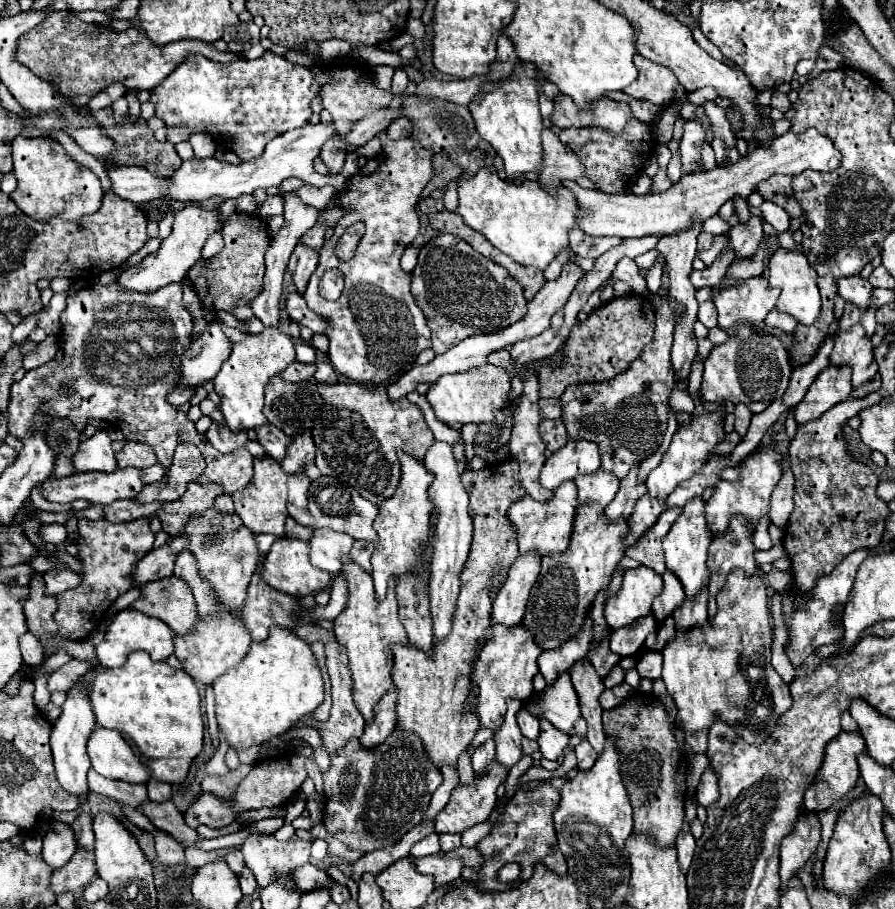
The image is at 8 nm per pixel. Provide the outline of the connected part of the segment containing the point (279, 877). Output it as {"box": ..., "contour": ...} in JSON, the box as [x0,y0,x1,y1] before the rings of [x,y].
{"box":[241,833,311,887],"contour":[[[249,833],[241,845],[245,863],[255,873],[259,887],[273,881],[295,887],[289,871],[309,863],[309,849],[311,841],[277,841],[267,833]]]}

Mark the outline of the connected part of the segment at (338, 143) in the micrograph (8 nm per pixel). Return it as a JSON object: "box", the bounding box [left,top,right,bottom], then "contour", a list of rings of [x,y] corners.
{"box":[321,135,345,175],"contour":[[[335,135],[335,137],[331,137],[323,147],[321,147],[321,159],[323,159],[323,163],[329,167],[329,171],[333,173],[333,175],[337,175],[337,173],[341,173],[341,169],[343,169],[343,163],[345,163],[345,143],[343,143],[343,139],[339,137],[339,135]]]}

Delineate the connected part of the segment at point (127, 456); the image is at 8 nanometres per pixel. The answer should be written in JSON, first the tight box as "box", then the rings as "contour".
{"box":[115,441,155,469],"contour":[[[127,441],[125,447],[115,453],[115,459],[119,469],[125,469],[125,467],[147,469],[155,465],[155,453],[151,453],[151,447],[147,447],[145,443],[135,443],[135,441]]]}

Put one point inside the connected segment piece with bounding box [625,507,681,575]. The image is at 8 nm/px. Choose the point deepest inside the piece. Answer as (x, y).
(648, 551)

